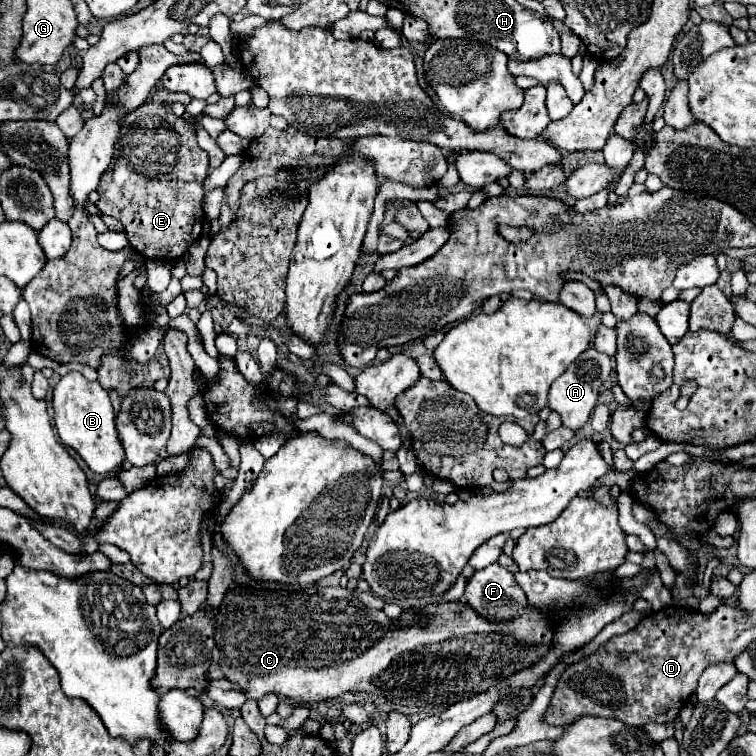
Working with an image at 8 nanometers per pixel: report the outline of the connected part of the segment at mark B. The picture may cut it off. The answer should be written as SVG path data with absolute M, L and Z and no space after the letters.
M69 371L61 377L53 391L53 409L55 427L61 437L61 443L75 449L93 473L105 475L123 463L125 453L121 449L121 443L117 441L111 399L109 393L97 381L87 381L79 371Z

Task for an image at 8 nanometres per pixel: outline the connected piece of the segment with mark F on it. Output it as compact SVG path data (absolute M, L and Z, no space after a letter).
M493 563L481 571L475 571L465 587L465 599L467 603L479 611L481 617L487 617L489 621L505 621L505 617L515 617L515 613L523 611L523 605L527 605L527 597L523 589L517 585L511 571L503 569L499 563Z

